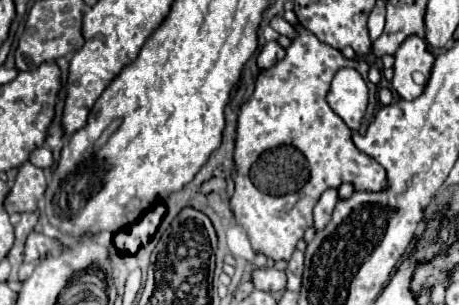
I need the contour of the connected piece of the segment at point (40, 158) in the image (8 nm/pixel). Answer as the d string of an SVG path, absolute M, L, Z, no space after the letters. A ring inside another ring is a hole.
M39 147L39 149L35 149L35 151L31 153L29 161L31 161L35 167L45 169L45 167L51 167L51 165L53 165L53 155L51 155L51 151L49 151L47 147Z

